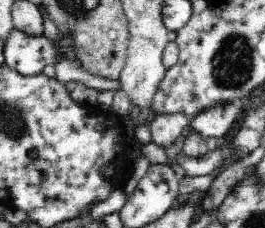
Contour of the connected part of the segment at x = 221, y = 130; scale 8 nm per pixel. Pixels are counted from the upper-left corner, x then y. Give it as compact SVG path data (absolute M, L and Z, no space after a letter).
M236 102L218 103L215 107L193 116L190 126L205 139L222 138L230 134L229 130L238 118L238 109L239 105Z

